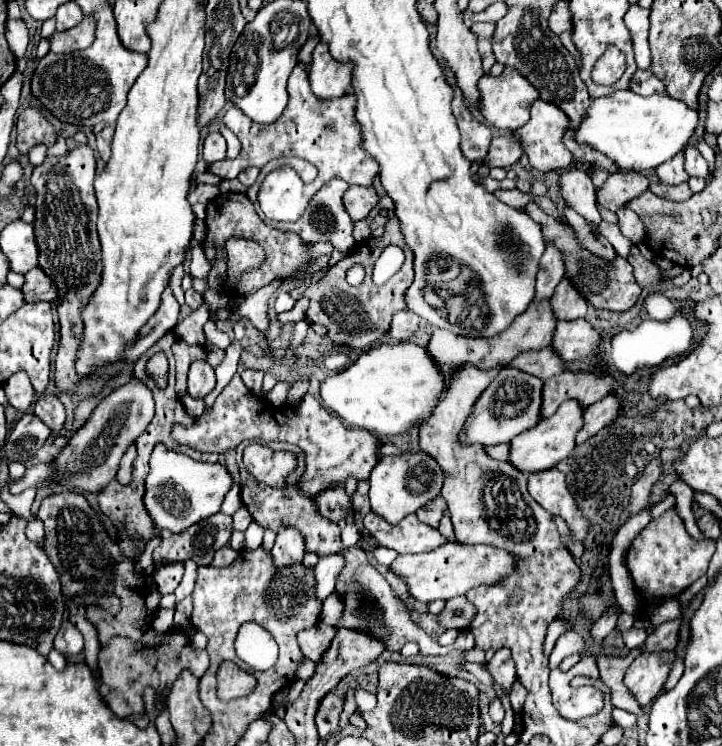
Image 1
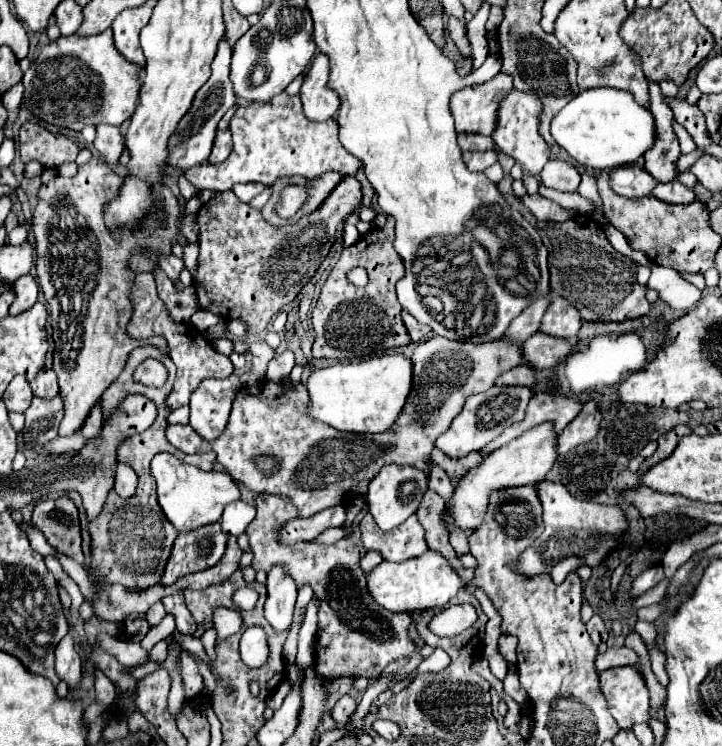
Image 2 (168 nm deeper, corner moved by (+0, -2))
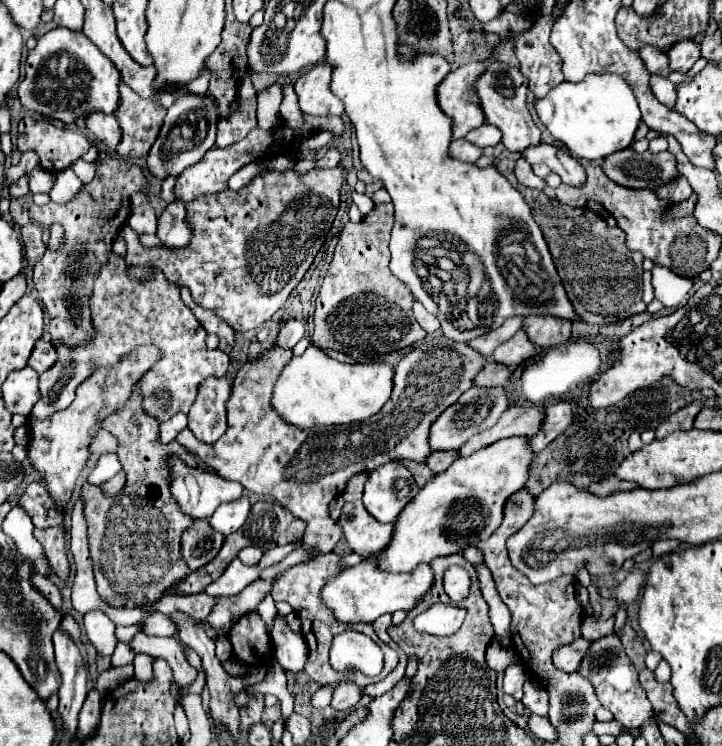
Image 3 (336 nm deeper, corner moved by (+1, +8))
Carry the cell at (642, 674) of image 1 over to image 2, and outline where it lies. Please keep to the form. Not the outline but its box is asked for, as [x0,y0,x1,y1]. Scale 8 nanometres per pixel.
[600,667,650,729]

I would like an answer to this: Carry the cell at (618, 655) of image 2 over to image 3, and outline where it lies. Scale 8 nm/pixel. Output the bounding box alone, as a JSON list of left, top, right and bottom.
[553,639,591,671]

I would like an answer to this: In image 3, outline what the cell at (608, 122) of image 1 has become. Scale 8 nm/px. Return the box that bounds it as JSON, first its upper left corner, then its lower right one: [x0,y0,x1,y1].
[535,75,641,161]

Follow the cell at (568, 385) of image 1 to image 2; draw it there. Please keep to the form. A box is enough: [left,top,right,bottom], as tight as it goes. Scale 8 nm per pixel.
[480,393,582,453]

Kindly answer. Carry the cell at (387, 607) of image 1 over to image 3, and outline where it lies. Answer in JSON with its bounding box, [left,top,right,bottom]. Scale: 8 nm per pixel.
[271,551,399,688]

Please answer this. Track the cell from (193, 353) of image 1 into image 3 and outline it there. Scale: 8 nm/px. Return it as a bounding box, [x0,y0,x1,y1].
[31,255,229,421]

